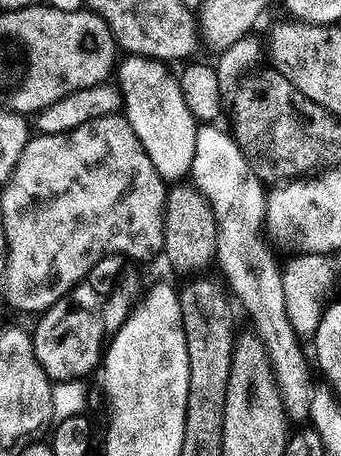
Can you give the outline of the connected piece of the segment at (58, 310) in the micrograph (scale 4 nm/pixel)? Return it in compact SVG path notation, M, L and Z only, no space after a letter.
M131 263L124 265L127 266L112 279L111 285L104 289L94 289L90 280L84 279L61 299L57 299L57 303L44 309L36 320L40 321L31 333L33 351L37 355L37 363L41 363L45 375L52 383L81 381L90 378L90 373L100 368L111 338L115 336L123 320L131 314L140 296L136 266Z

